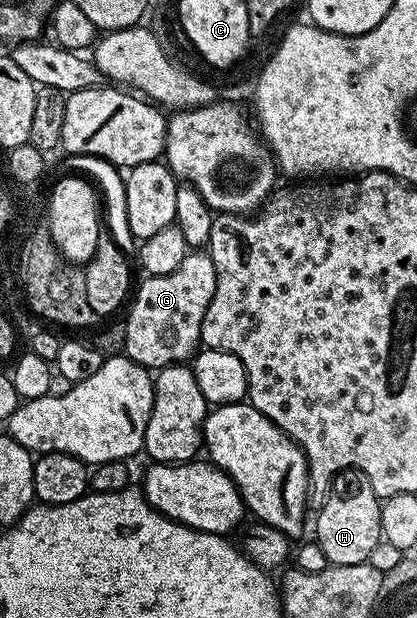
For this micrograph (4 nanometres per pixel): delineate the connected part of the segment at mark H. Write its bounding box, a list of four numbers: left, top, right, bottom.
[313,469,383,565]

